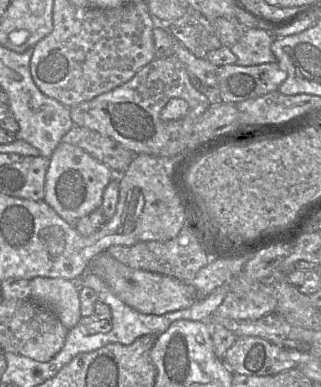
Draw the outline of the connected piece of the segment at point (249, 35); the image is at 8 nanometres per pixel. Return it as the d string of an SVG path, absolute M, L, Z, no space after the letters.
M245 29L239 41L229 47L236 55L236 65L254 66L276 62L271 51L271 44L275 40L272 30Z

